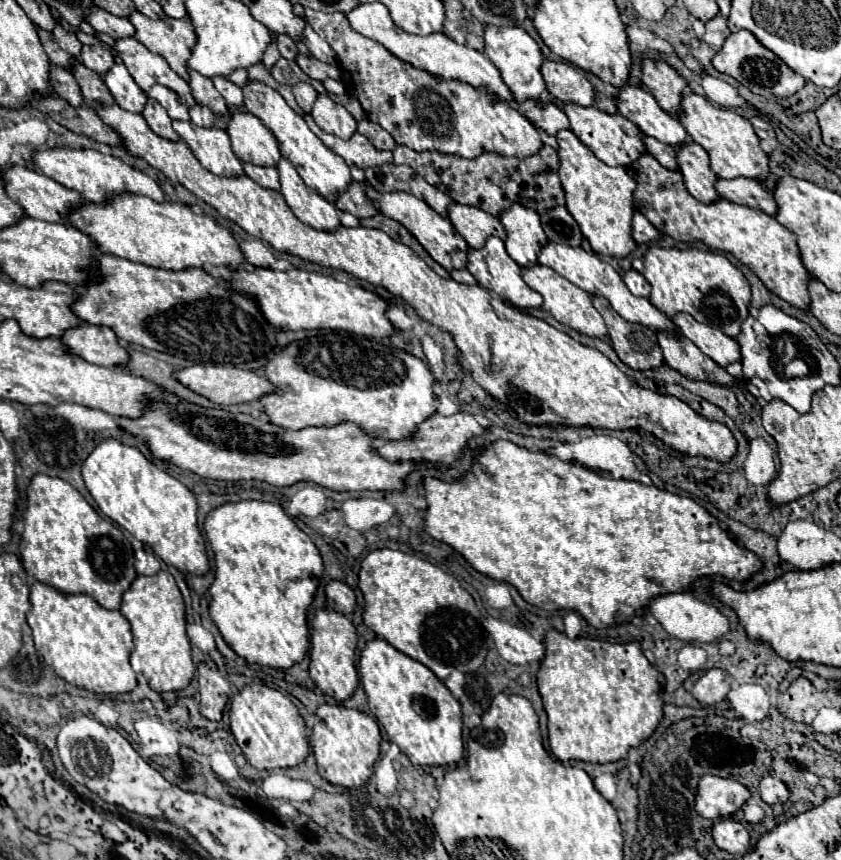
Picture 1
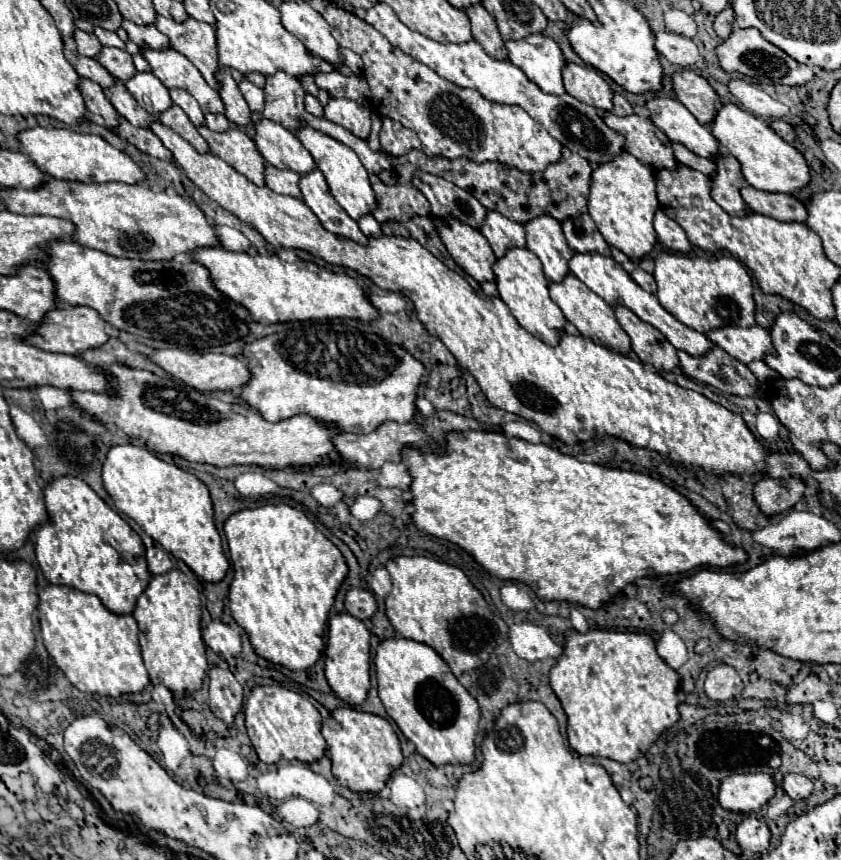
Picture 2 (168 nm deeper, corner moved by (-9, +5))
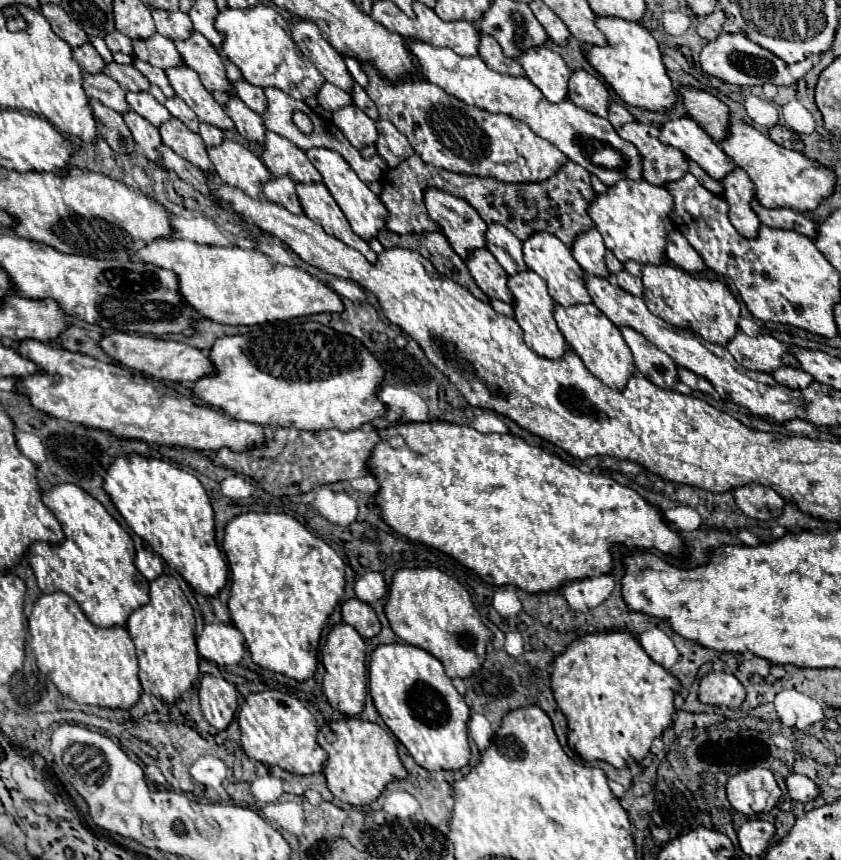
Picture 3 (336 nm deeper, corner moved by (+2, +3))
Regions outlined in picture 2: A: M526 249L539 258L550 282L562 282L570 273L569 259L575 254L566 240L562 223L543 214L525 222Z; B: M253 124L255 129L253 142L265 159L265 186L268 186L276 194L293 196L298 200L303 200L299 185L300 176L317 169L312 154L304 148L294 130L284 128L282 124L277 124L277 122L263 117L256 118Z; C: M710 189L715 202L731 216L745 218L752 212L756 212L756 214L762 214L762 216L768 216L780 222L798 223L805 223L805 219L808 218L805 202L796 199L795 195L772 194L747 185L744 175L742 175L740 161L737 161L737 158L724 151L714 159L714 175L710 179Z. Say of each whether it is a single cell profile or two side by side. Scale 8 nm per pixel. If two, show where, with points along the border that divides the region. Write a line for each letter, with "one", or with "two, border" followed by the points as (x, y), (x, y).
A: one
B: two, border (265, 163), (271, 163), (280, 169), (292, 169), (300, 175)
C: two, border (746, 185), (740, 190), (740, 193), (752, 211)

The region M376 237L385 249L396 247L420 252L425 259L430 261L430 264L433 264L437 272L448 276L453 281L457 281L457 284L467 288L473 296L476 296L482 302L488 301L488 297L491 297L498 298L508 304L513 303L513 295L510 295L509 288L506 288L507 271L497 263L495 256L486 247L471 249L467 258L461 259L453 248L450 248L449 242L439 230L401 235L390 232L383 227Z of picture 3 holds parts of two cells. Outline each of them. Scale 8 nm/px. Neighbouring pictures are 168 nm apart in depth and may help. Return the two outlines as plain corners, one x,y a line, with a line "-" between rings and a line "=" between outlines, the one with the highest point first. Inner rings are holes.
383,227
376,237
385,249
396,247
420,252
425,259
430,261
430,264
433,264
437,272
457,281
457,284
467,288
478,300
488,301
488,297
473,280
464,259
461,259
453,248
450,248
449,242
439,230
401,235
=
486,247
469,250
464,261
473,280
487,297
513,303
513,295
506,288
507,271
497,263
495,256

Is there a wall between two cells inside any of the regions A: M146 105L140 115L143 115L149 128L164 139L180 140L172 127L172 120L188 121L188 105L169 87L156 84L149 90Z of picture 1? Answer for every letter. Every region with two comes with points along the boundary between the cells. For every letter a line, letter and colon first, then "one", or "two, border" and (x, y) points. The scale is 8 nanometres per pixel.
A: two, border (148, 97), (153, 98), (172, 119)

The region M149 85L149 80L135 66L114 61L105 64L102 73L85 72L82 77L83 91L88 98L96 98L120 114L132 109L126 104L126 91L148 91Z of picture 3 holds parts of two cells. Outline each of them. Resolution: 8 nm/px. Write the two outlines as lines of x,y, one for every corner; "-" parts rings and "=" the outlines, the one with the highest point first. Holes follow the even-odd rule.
109,62
104,65
102,73
115,80
124,91
142,92
149,89
149,80
131,64
=
85,72
82,77
82,86
88,98
96,98
102,104
120,114
130,112
132,109
129,104
126,104
126,91
106,74
89,74

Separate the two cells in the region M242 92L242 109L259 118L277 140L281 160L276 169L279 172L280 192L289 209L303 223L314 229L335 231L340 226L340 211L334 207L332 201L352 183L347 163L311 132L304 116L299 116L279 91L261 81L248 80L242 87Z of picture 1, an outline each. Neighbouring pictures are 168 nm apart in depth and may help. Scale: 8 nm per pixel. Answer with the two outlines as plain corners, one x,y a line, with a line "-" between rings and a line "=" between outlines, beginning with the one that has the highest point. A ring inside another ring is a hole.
248,80
242,87
242,109
253,113
262,121
263,125
273,133
281,153
281,159
291,163
306,187
315,189
319,195
332,202
338,193
342,193
352,183
351,173
347,163
336,153
333,153
321,139
318,139
310,126
307,126
304,116
299,116
295,110
286,103
279,91
257,80
=
281,159
276,169
281,195
297,218
320,231
335,231
340,226
340,211
315,189
306,187
291,163

